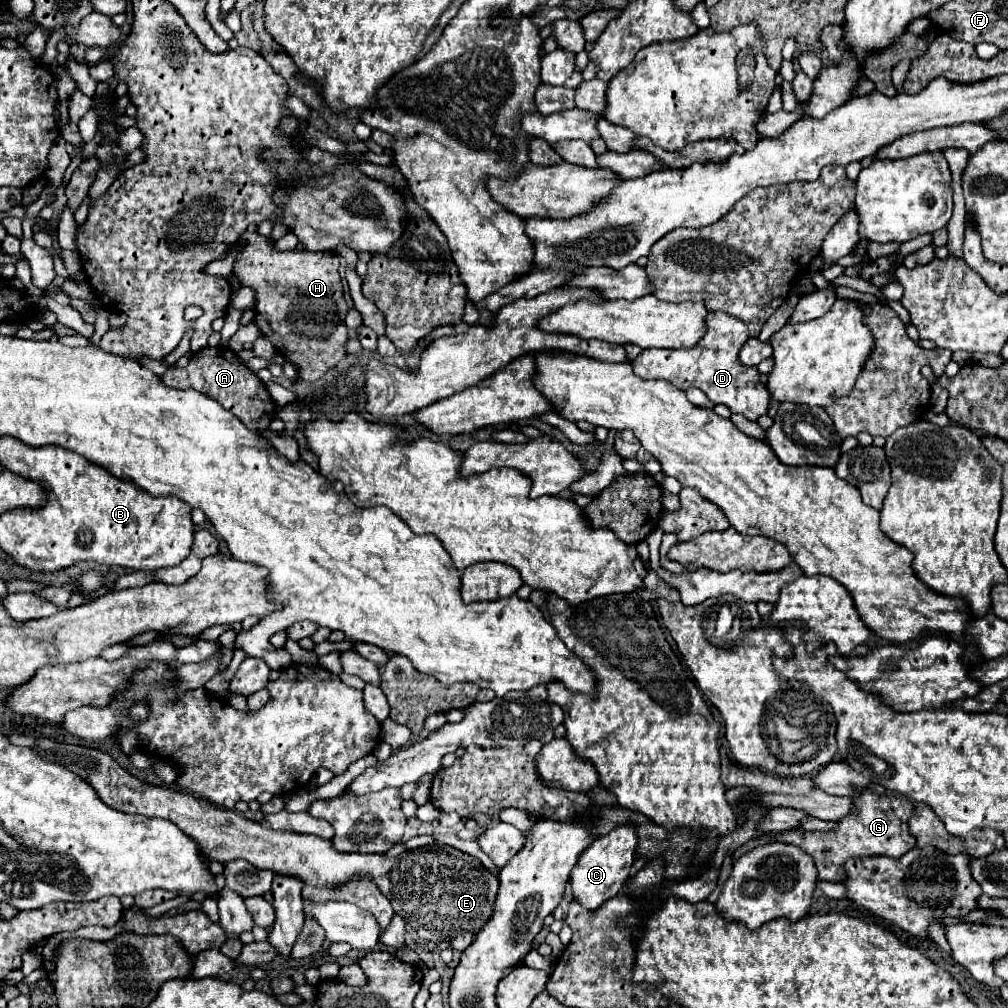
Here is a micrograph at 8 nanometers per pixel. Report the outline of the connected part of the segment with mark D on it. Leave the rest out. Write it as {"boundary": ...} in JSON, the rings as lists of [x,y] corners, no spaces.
{"boundary":[[[711,311],[707,315],[707,335],[691,349],[645,349],[631,365],[641,379],[665,379],[679,389],[697,387],[715,405],[723,403],[731,413],[741,413],[751,421],[757,421],[767,413],[769,391],[759,381],[755,367],[743,367],[739,363],[739,349],[749,339],[747,325],[729,313]]]}

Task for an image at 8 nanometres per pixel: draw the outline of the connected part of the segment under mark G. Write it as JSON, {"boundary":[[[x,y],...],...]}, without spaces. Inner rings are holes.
{"boundary":[[[865,789],[865,793],[853,797],[853,811],[839,821],[839,827],[831,833],[825,831],[801,831],[801,829],[791,829],[777,833],[773,837],[763,837],[759,841],[749,841],[741,849],[735,851],[733,861],[751,851],[757,845],[769,843],[769,841],[785,841],[801,847],[807,851],[817,865],[819,871],[819,881],[831,881],[831,883],[843,883],[847,875],[843,873],[843,865],[848,858],[865,857],[865,855],[887,855],[887,857],[897,858],[905,855],[911,847],[917,845],[915,837],[909,831],[909,819],[915,813],[913,803],[907,797],[887,797],[887,795],[875,795],[873,791]]]}

